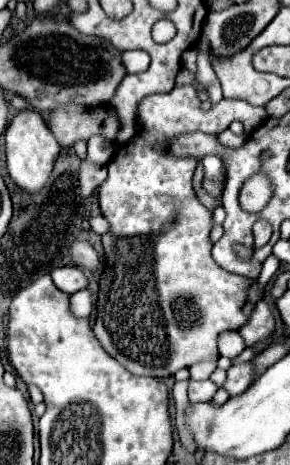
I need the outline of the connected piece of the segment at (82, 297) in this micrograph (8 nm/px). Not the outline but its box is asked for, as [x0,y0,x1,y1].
[69,290,93,318]

